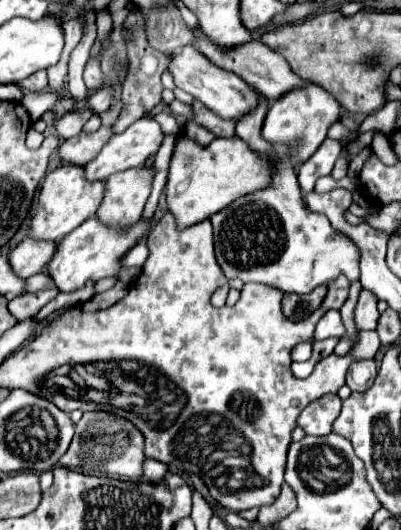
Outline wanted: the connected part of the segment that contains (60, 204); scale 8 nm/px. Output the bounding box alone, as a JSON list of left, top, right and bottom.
[29,165,103,241]

